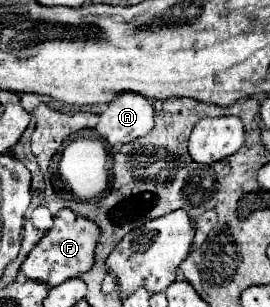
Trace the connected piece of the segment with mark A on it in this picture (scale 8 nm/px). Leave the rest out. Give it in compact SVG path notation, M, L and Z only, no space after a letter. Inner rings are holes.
M124 92L98 114L100 120L96 132L108 146L126 144L146 136L154 128L154 114L156 112L150 98L136 92Z

